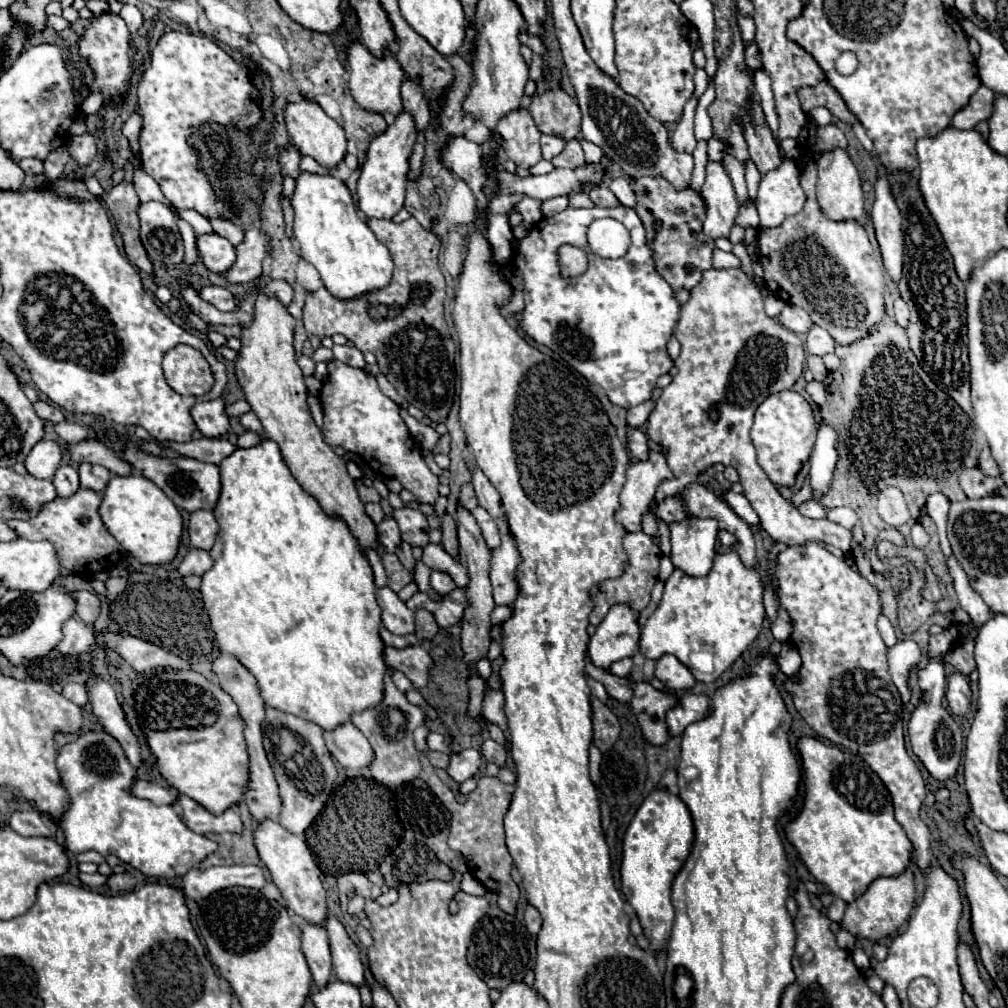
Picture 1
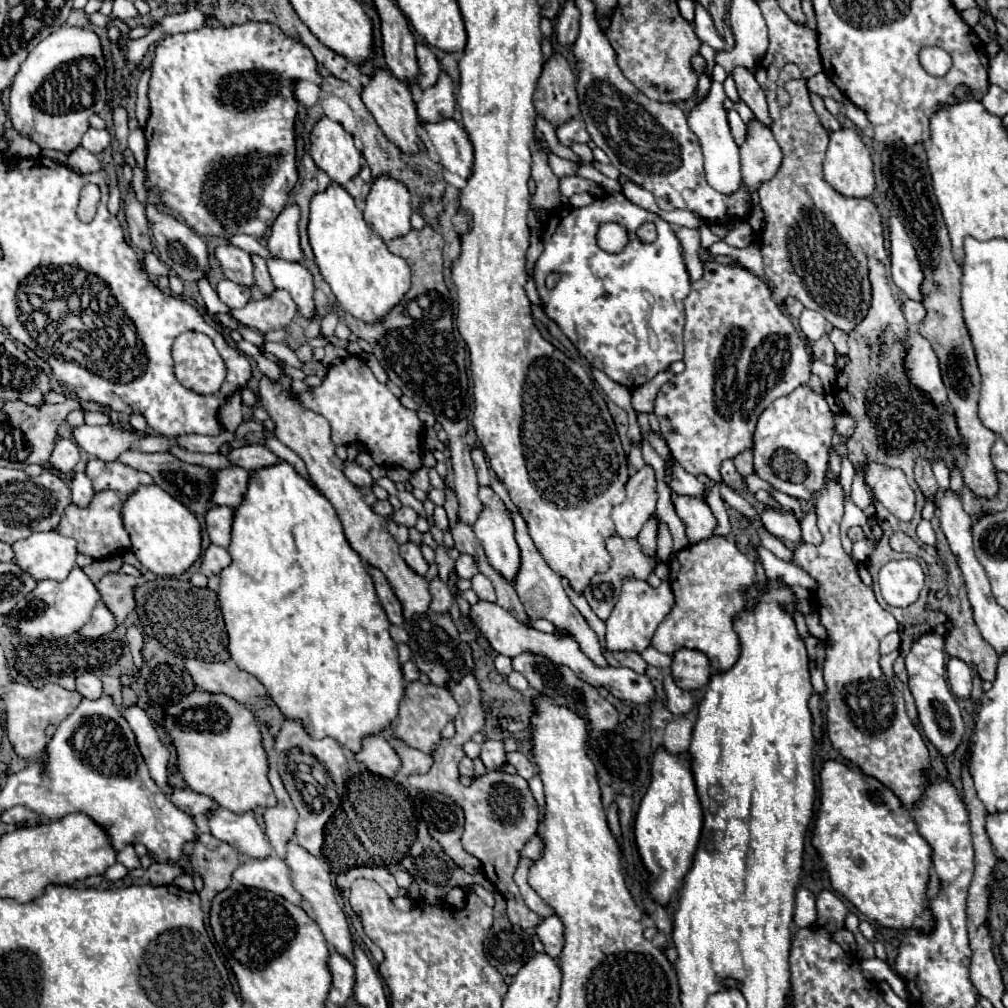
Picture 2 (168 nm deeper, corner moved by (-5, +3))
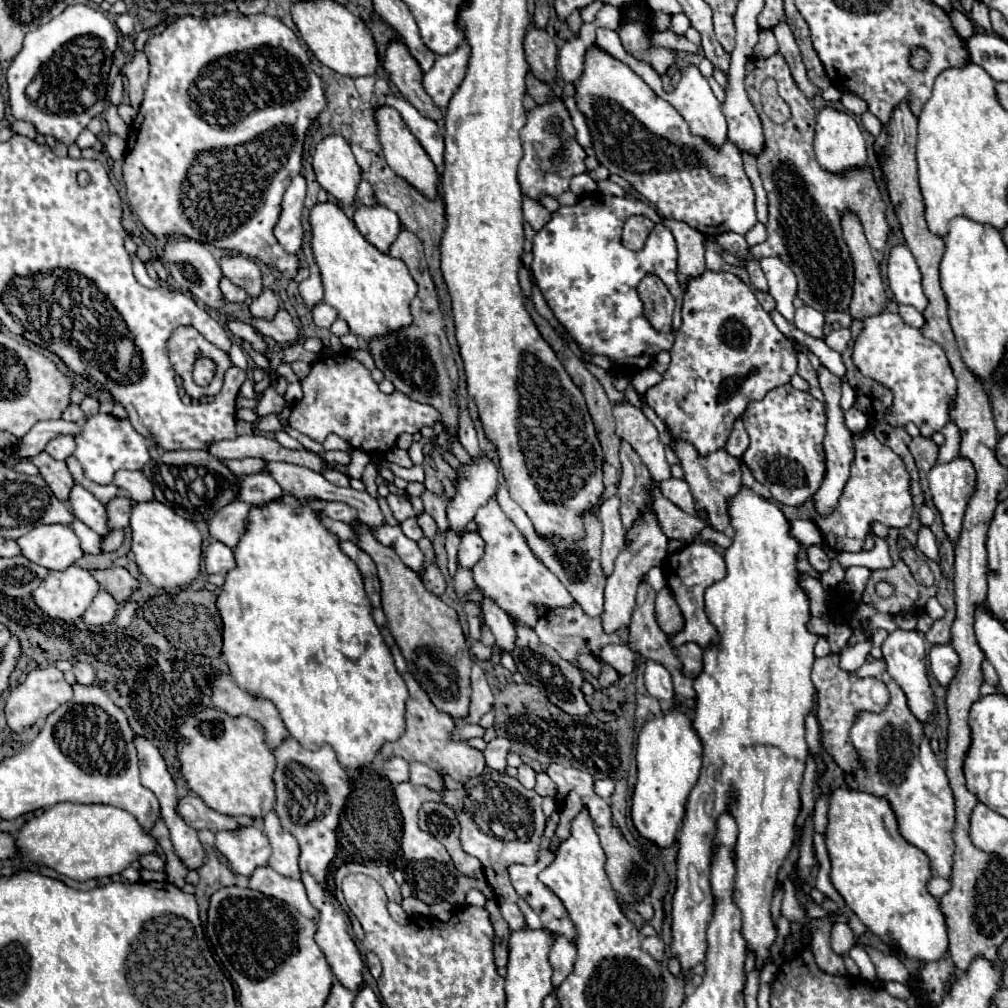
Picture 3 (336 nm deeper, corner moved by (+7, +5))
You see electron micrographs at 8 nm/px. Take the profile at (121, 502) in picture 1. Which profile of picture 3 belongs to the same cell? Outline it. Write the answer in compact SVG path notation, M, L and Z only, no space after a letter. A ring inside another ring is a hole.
M140 501L130 511L132 527L132 555L138 569L150 579L150 583L162 589L180 589L196 579L202 561L202 535L200 531L176 515L170 507L158 501Z

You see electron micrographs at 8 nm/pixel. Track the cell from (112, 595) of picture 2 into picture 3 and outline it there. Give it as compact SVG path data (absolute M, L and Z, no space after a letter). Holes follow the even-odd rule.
M112 565L108 569L94 569L90 573L100 583L100 589L110 593L118 605L124 605L132 591L138 587L136 579L124 567Z

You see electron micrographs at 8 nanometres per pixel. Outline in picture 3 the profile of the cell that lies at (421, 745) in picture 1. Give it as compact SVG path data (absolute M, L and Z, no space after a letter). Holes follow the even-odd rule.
M460 724L457 725L453 731L452 739L459 741L462 739L469 739L472 737L482 738L485 734L485 729L478 724Z

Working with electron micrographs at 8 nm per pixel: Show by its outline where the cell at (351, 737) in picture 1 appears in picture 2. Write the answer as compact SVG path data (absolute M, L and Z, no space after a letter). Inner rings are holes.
M366 737L362 751L354 755L356 761L364 763L372 773L392 779L400 771L400 757L384 737Z

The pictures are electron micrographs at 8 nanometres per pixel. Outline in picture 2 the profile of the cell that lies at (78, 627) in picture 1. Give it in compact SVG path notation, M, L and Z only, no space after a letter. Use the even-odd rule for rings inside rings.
M98 603L96 609L92 611L90 621L80 629L80 633L84 637L102 637L110 633L114 627L116 627L116 619L112 617L112 611L104 603Z

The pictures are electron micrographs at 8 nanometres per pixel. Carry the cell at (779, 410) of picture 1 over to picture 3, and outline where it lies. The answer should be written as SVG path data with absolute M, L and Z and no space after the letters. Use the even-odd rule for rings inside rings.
M786 383L772 389L762 401L750 403L742 415L742 423L750 435L750 447L742 455L742 461L754 479L766 485L772 497L784 505L798 507L808 501L816 493L816 487L820 487L820 479L824 479L822 439L826 413L822 403Z

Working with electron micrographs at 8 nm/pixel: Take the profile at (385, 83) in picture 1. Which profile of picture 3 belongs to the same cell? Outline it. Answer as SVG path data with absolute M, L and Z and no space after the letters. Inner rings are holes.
M382 105L374 111L376 117L376 127L378 127L378 139L380 145L384 149L384 157L386 163L396 171L396 175L408 179L408 183L412 183L418 191L422 191L426 197L434 199L436 195L436 181L438 181L438 173L434 163L428 159L428 155L424 155L424 149L420 147L420 143L416 143L416 137L408 131L404 119L400 117L400 113L390 107L390 105Z

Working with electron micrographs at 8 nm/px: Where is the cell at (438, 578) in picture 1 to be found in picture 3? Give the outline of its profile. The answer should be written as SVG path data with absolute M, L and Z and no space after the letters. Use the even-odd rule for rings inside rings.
M464 533L458 549L458 565L464 569L472 569L482 555L484 555L484 541L480 539L480 535Z

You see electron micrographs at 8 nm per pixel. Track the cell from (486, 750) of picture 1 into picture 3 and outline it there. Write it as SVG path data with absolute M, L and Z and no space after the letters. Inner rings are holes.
M520 765L516 779L518 779L526 789L532 789L532 787L534 787L534 769L528 767L528 765Z

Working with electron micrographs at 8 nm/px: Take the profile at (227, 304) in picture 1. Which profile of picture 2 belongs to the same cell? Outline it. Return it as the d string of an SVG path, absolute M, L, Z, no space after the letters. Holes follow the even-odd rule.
M228 279L220 281L220 285L218 285L218 295L220 295L220 299L222 299L230 309L240 309L240 307L244 307L244 305L250 301L250 297L252 297L252 293L250 293L248 287L242 287L242 285L238 285L238 283L234 283L234 281L228 281Z

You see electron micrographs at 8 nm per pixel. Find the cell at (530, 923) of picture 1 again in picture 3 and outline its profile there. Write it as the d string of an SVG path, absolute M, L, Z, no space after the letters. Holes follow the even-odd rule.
M550 933L554 943L552 943L552 949L550 949L550 965L554 969L554 975L552 975L552 983L554 987L558 987L566 975L572 973L572 963L576 959L576 947L572 945L572 941L560 933Z

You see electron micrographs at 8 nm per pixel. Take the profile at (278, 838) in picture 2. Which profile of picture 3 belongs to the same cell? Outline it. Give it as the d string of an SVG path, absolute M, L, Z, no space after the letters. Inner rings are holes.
M270 811L264 817L264 833L270 839L272 845L272 855L268 865L288 877L300 879L300 867L298 867L298 843L296 839L282 829L280 819L276 815L276 811Z

